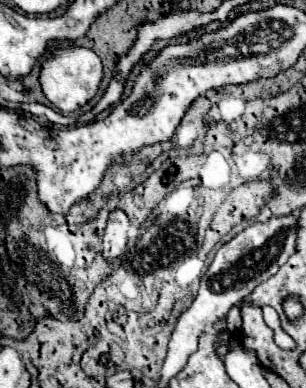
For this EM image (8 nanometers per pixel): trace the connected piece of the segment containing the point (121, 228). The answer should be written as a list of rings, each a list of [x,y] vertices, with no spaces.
[[[114,209],[108,217],[104,239],[102,239],[102,255],[108,261],[114,261],[124,253],[124,247],[128,241],[128,229],[130,229],[128,215],[122,209]]]

